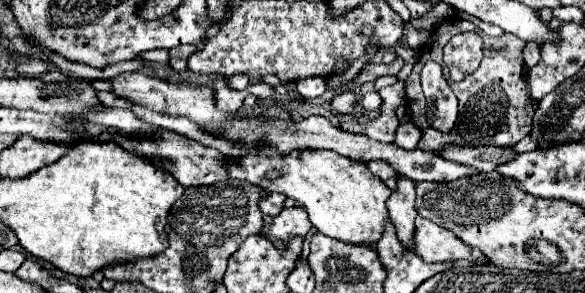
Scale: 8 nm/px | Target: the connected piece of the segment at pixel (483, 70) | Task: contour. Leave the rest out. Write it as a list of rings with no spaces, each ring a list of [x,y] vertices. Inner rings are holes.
[[[450,18],[432,28],[432,36],[428,44],[420,50],[420,60],[414,64],[414,70],[406,82],[406,102],[410,106],[410,118],[414,124],[418,124],[424,132],[418,148],[434,152],[440,150],[444,144],[458,144],[458,146],[514,146],[520,142],[524,136],[528,136],[530,124],[532,124],[532,108],[526,108],[526,92],[524,92],[524,58],[522,58],[522,48],[524,40],[504,34],[500,38],[490,38],[486,36],[476,24],[466,20],[466,32],[478,32],[484,40],[484,58],[470,76],[466,76],[462,82],[450,82],[450,88],[454,90],[460,110],[458,110],[458,120],[450,132],[440,132],[428,124],[426,110],[424,110],[424,94],[420,86],[420,70],[424,60],[438,58],[442,46],[438,46],[438,32],[462,32],[464,30],[464,20]]]

